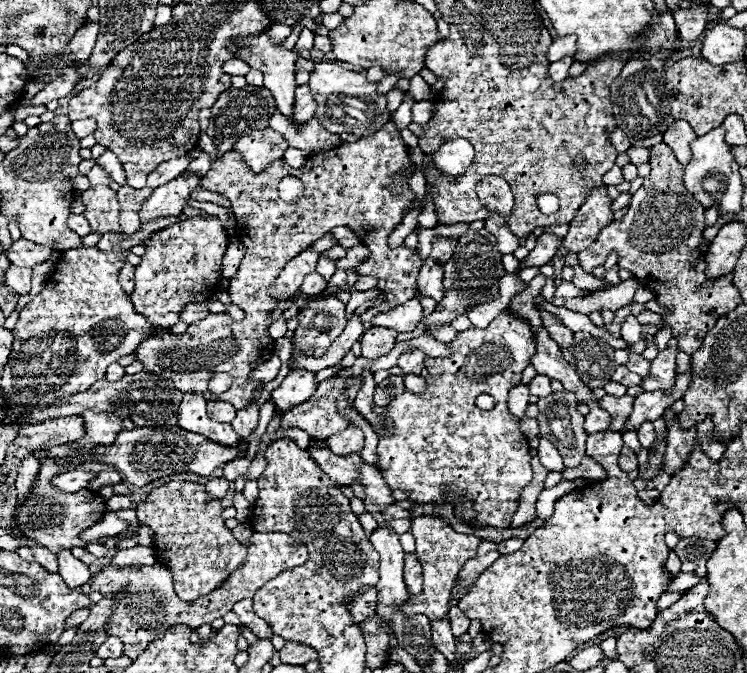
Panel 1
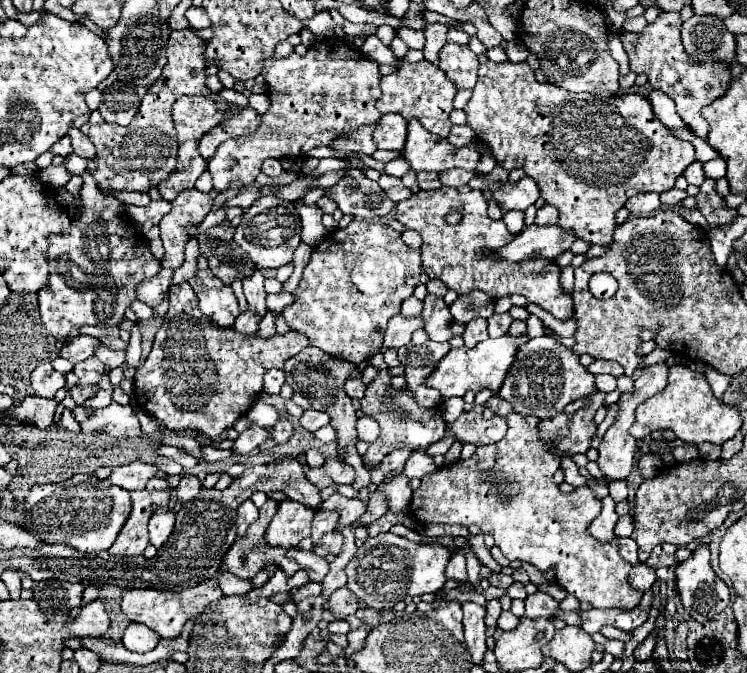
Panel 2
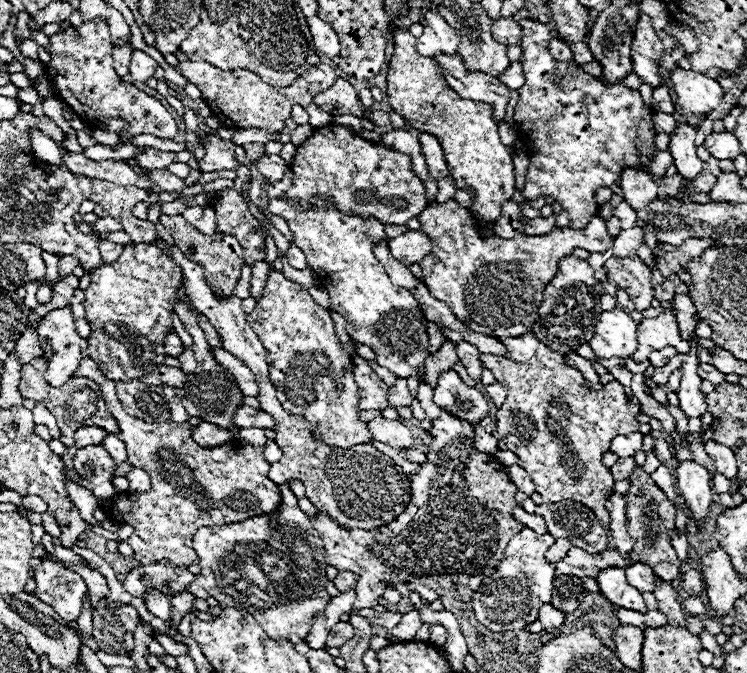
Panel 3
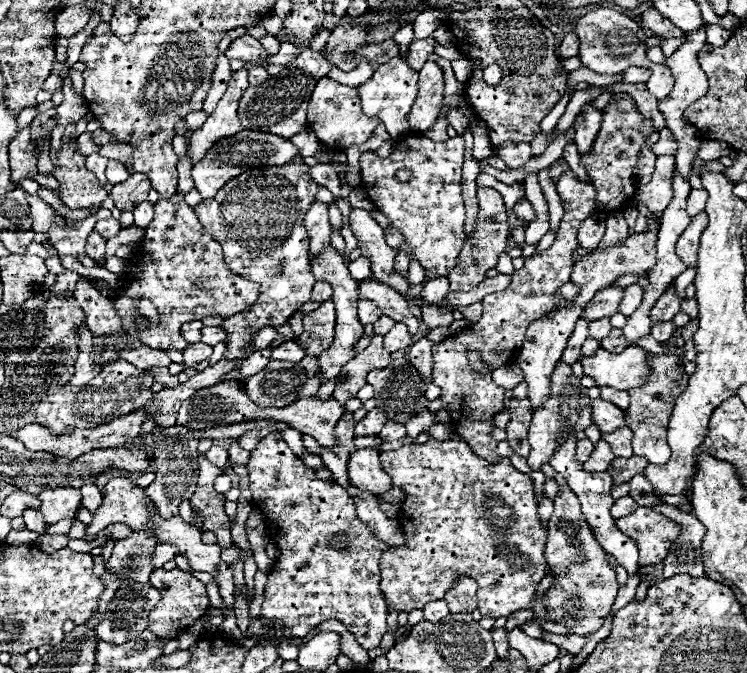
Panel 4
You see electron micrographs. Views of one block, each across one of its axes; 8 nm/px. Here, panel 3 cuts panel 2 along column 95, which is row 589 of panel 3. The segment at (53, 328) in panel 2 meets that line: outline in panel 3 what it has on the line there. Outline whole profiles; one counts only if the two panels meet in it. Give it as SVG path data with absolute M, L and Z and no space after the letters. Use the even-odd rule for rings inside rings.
M280 484L280 506L274 514L264 516L252 516L242 522L232 522L224 526L204 526L198 528L194 534L194 550L200 556L201 572L191 584L188 584L184 592L194 594L196 598L208 598L214 596L218 604L232 606L238 610L246 610L258 620L258 624L264 628L264 632L270 638L286 638L294 644L298 640L304 640L320 612L328 606L328 594L326 594L326 558L324 558L324 546L318 530L312 526L312 520L308 514L304 514L298 506L296 496L292 494L288 484Z

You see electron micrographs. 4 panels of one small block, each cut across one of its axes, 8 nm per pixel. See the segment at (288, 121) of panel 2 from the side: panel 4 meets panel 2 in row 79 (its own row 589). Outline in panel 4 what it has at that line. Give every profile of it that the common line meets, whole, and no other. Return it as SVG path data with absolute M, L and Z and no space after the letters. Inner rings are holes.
M276 432L264 436L256 444L256 448L250 452L250 460L246 466L250 470L252 500L258 508L262 508L268 528L272 528L272 540L280 548L276 566L268 574L262 614L250 620L248 630L252 634L262 634L263 629L273 623L273 620L280 620L286 626L285 632L290 632L296 638L304 638L312 630L312 626L336 618L350 628L360 646L364 646L366 650L376 648L386 632L388 616L384 594L380 592L378 560L382 552L388 550L388 546L356 518L354 500L348 496L348 492L332 480L318 480L314 476L314 470L304 466L286 446L282 436L276 436Z

